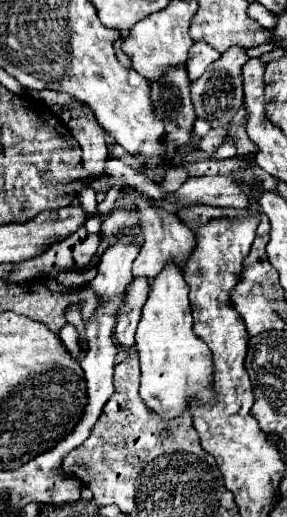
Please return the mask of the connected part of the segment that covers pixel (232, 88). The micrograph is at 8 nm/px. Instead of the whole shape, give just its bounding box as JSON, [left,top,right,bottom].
[191,46,249,128]

